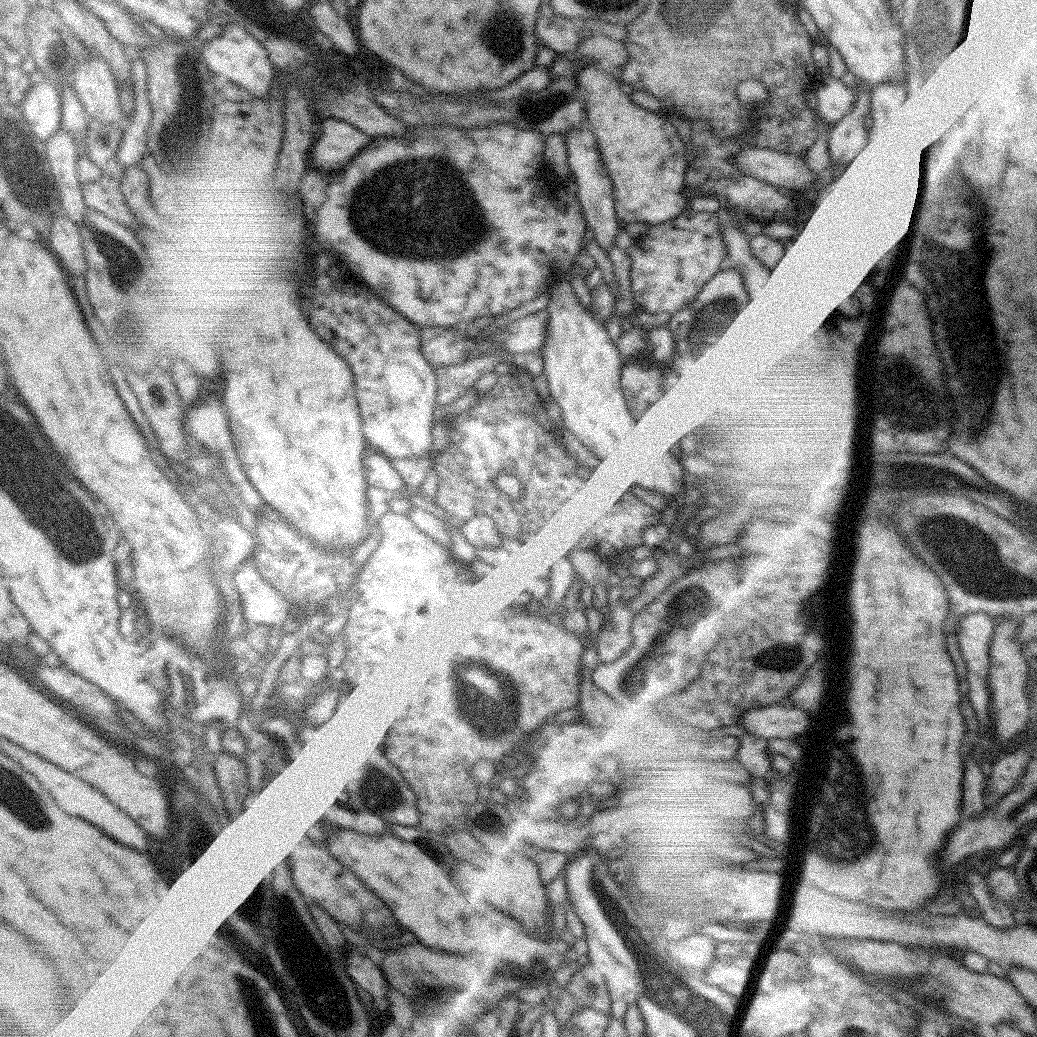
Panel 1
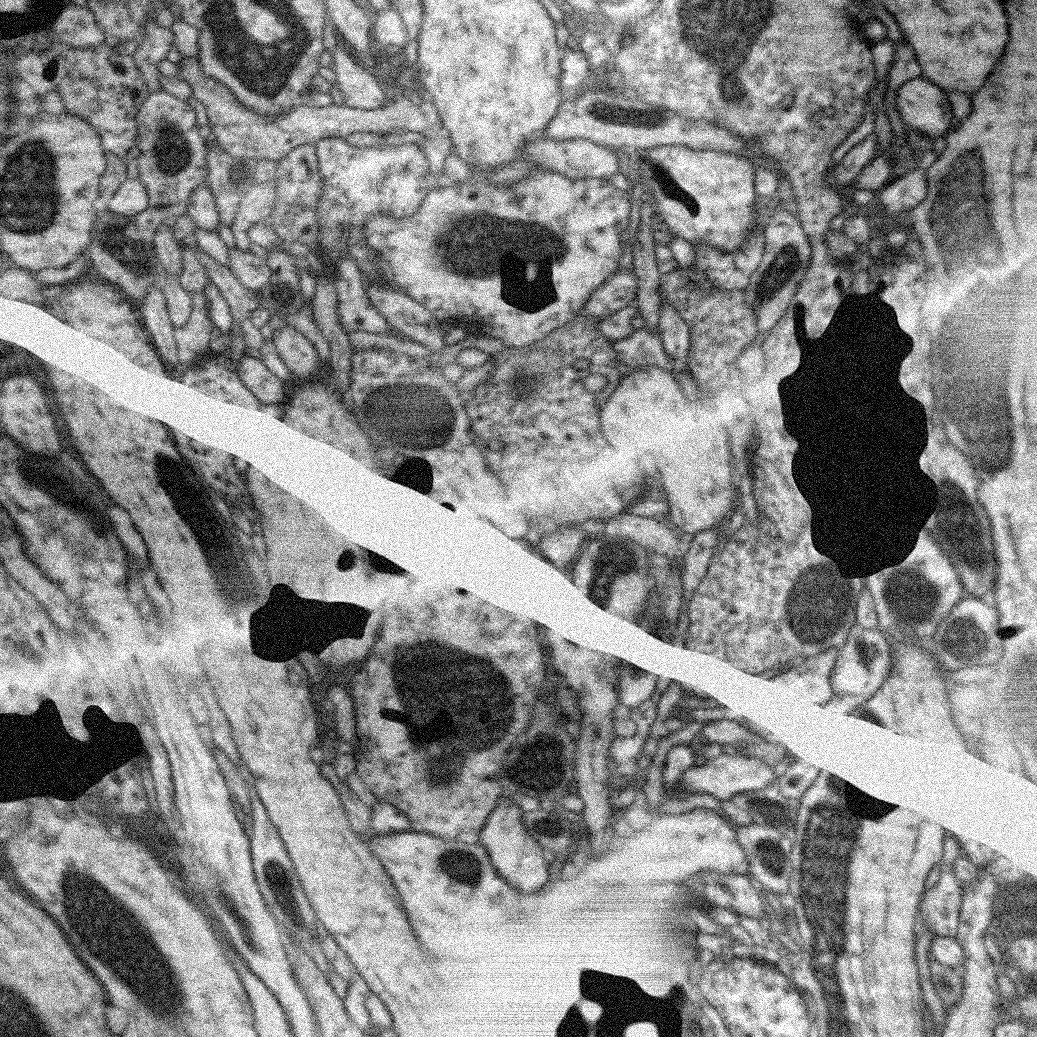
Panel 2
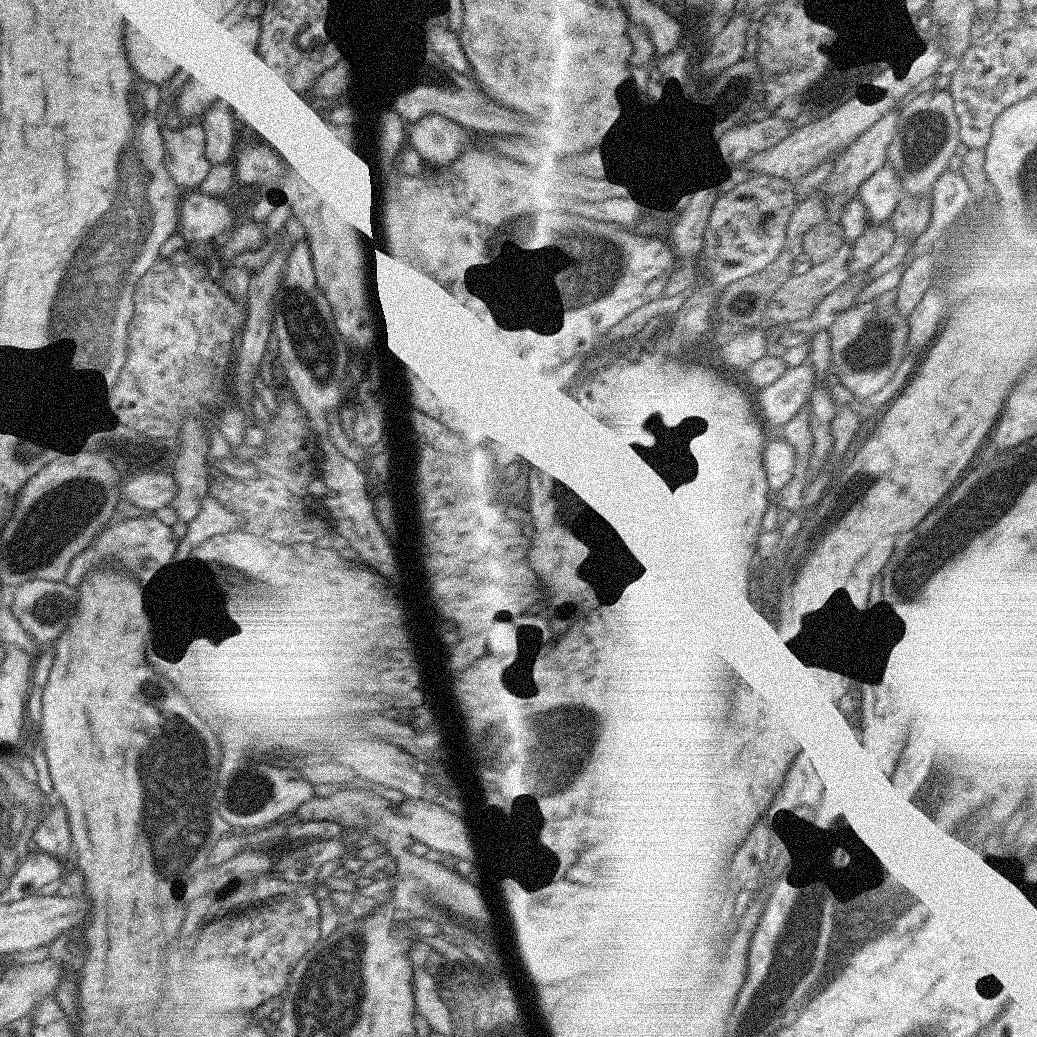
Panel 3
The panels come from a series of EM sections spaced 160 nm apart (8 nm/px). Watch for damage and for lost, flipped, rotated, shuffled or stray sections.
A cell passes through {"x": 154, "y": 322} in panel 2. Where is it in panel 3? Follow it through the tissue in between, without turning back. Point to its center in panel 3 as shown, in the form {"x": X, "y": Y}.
{"x": 922, "y": 316}

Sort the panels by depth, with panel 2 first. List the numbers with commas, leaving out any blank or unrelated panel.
2, 3, 1

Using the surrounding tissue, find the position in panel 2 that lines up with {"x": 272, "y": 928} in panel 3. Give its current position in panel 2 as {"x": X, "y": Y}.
{"x": 740, "y": 980}

